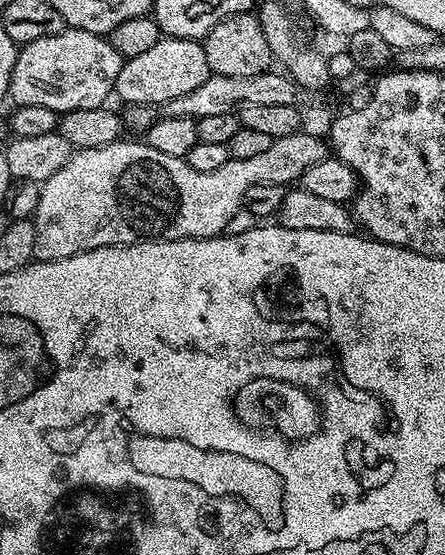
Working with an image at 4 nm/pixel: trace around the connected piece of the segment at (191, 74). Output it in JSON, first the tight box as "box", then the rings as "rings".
{"box":[114,36,210,106],"rings":[[[163,36],[157,46],[147,52],[137,54],[137,58],[123,61],[121,74],[117,76],[114,95],[124,100],[124,105],[146,104],[148,106],[166,106],[171,100],[181,98],[201,82],[210,78],[209,58],[205,58],[205,50],[198,40]]]}

